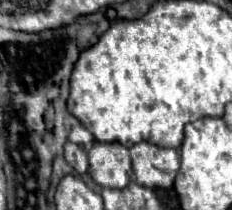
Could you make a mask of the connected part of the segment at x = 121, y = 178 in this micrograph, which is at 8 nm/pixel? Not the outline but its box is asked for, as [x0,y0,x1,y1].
[89,143,133,187]

